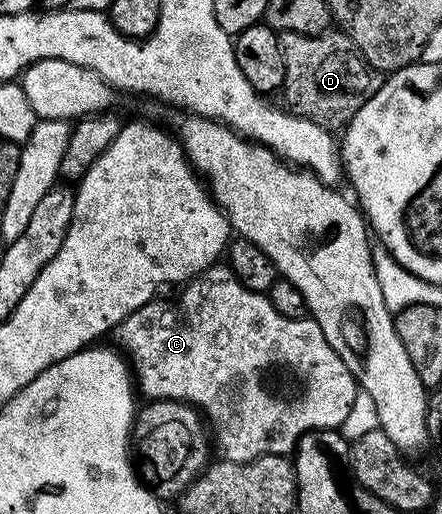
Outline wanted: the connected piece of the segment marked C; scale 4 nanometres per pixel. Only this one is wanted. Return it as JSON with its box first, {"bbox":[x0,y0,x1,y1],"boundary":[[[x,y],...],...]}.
{"bbox":[113,266,357,462],"boundary":[[[212,266],[200,272],[194,280],[190,281],[182,289],[183,292],[170,304],[164,298],[156,298],[149,301],[145,306],[133,310],[123,321],[113,329],[114,343],[121,349],[122,355],[129,361],[130,371],[133,373],[134,383],[138,391],[147,395],[148,401],[152,400],[179,400],[183,404],[194,404],[205,417],[210,431],[213,433],[213,444],[220,448],[222,459],[233,462],[249,462],[258,456],[287,456],[294,453],[299,438],[306,432],[312,430],[335,430],[347,420],[351,407],[355,404],[355,392],[357,396],[357,385],[355,375],[348,370],[345,362],[325,342],[325,334],[321,334],[321,326],[313,319],[290,320],[277,310],[273,310],[270,300],[262,292],[254,292],[245,287],[244,284],[231,272],[230,267]]]}

